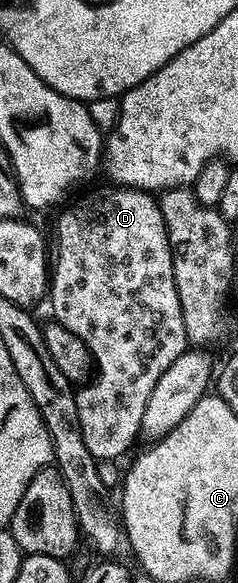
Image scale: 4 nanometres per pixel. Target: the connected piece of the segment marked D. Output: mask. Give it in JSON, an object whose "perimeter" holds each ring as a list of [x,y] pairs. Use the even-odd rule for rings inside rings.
{"perimeter":[[[107,186],[82,196],[73,207],[61,213],[56,223],[60,256],[54,259],[50,293],[55,311],[63,314],[62,322],[66,329],[82,337],[95,366],[104,375],[104,383],[100,383],[100,387],[88,383],[92,391],[85,391],[83,387],[79,389],[84,395],[76,391],[82,441],[86,441],[86,449],[90,449],[98,461],[116,461],[120,459],[119,455],[133,450],[134,443],[128,440],[128,435],[141,434],[140,422],[154,385],[189,346],[186,325],[182,321],[182,305],[174,285],[172,246],[168,243],[168,230],[157,196],[134,187]],[[128,383],[136,383],[140,399],[100,399],[108,387],[112,387],[112,391],[120,391],[120,395],[128,395],[128,391],[132,391]]]}

